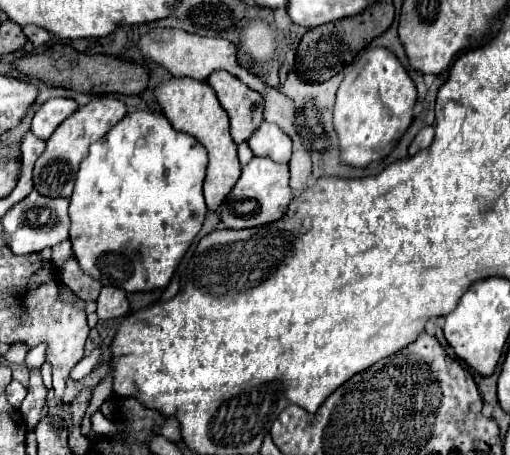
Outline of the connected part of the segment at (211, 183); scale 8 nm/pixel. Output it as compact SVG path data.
M171 77L167 81L157 83L155 87L155 99L159 107L163 109L163 115L169 119L173 129L189 133L197 137L203 147L209 153L209 165L207 165L207 177L203 183L205 201L209 209L219 209L225 195L233 189L241 175L241 165L237 159L237 145L233 143L229 135L229 117L225 109L219 105L213 89L205 81L189 79L189 77Z

